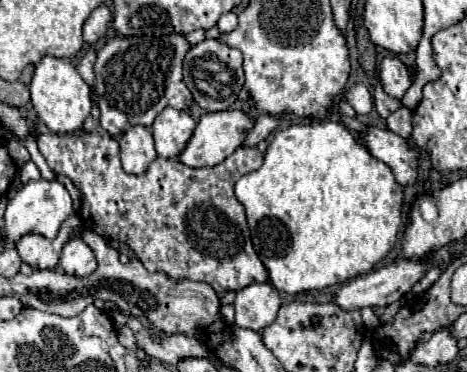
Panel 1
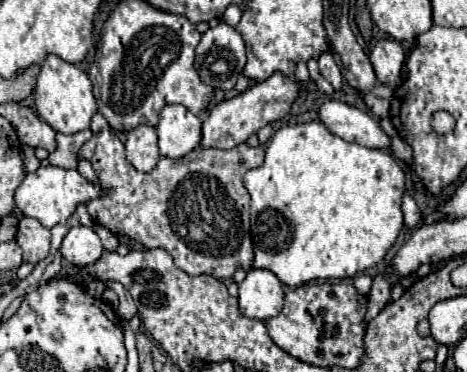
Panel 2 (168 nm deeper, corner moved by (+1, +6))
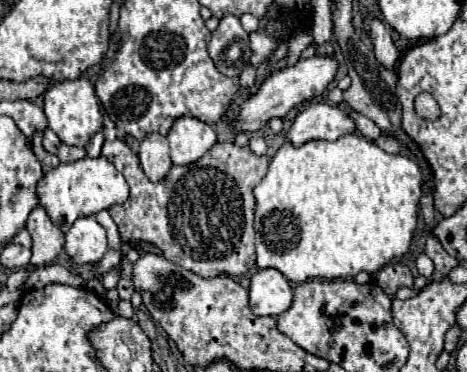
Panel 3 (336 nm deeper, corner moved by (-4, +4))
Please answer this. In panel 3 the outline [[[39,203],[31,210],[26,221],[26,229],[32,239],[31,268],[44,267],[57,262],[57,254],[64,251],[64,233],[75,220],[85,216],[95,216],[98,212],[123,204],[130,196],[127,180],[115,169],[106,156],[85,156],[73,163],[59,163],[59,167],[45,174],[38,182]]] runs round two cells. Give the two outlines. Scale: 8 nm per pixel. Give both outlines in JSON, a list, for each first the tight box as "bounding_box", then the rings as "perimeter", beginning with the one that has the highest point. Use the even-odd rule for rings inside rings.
[{"bounding_box":[37,156,130,232],"perimeter":[[[85,156],[73,163],[59,163],[59,167],[45,174],[38,182],[37,195],[40,206],[46,209],[48,216],[61,232],[67,229],[75,220],[85,216],[95,216],[98,212],[111,208],[115,204],[123,204],[130,196],[127,180],[121,172],[115,169],[106,156]]]},{"bounding_box":[26,205,64,268],"perimeter":[[[38,205],[31,210],[26,229],[32,239],[31,268],[44,267],[57,262],[57,254],[64,251],[64,232],[51,221],[46,209]]]}]

